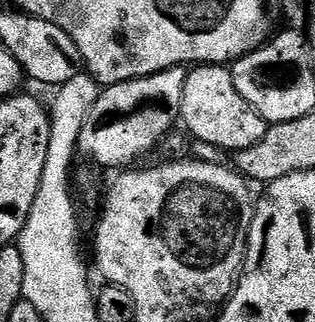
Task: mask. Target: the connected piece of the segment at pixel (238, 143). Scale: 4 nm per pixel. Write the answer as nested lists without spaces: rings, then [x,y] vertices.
[[[197,65],[185,76],[180,122],[194,140],[205,141],[220,151],[236,153],[251,149],[267,133],[270,124],[235,89],[232,70],[225,65]]]

